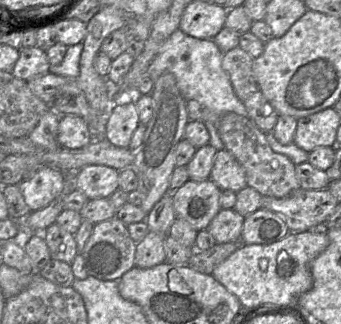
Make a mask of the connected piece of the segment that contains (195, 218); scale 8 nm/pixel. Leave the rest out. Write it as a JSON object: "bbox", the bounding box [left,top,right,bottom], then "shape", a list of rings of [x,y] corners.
{"bbox":[172,178,221,231],"shape":[[[210,178],[203,181],[189,179],[180,188],[172,192],[176,217],[186,220],[197,231],[206,229],[221,210],[220,194],[221,189]]]}

